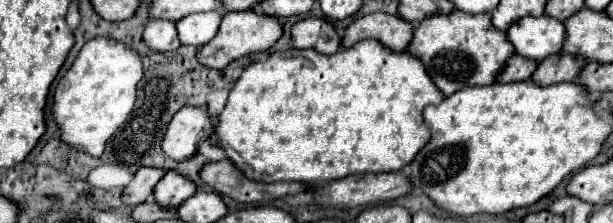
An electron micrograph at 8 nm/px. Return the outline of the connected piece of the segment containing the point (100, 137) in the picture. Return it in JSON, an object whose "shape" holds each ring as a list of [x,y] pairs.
{"shape":[[[94,38],[84,44],[72,68],[58,80],[52,102],[52,118],[60,130],[60,142],[100,158],[106,140],[128,118],[136,100],[136,84],[142,78],[142,62],[126,44]]]}

